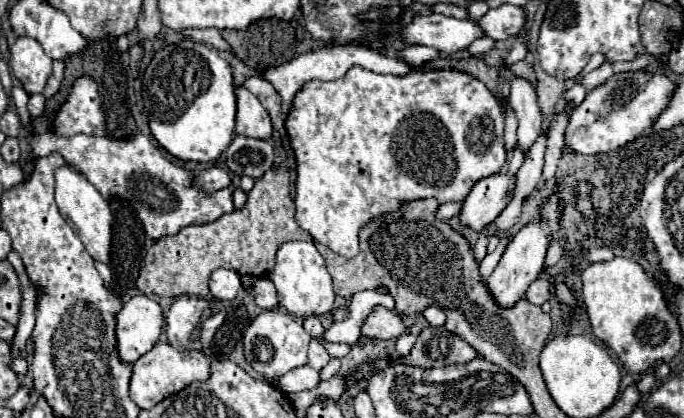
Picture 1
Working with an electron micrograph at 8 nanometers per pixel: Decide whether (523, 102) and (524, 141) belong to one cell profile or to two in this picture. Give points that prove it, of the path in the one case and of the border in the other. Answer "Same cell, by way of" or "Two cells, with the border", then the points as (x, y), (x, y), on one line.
Same cell, by way of (526, 121)

